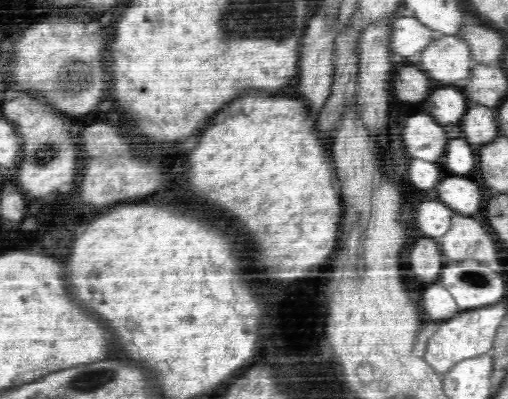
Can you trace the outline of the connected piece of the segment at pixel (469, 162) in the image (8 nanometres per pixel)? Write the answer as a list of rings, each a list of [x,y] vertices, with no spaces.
[[[454,137],[454,141],[448,142],[448,148],[444,155],[444,163],[440,163],[445,171],[454,175],[468,175],[477,169],[477,148],[468,143],[464,137]]]

